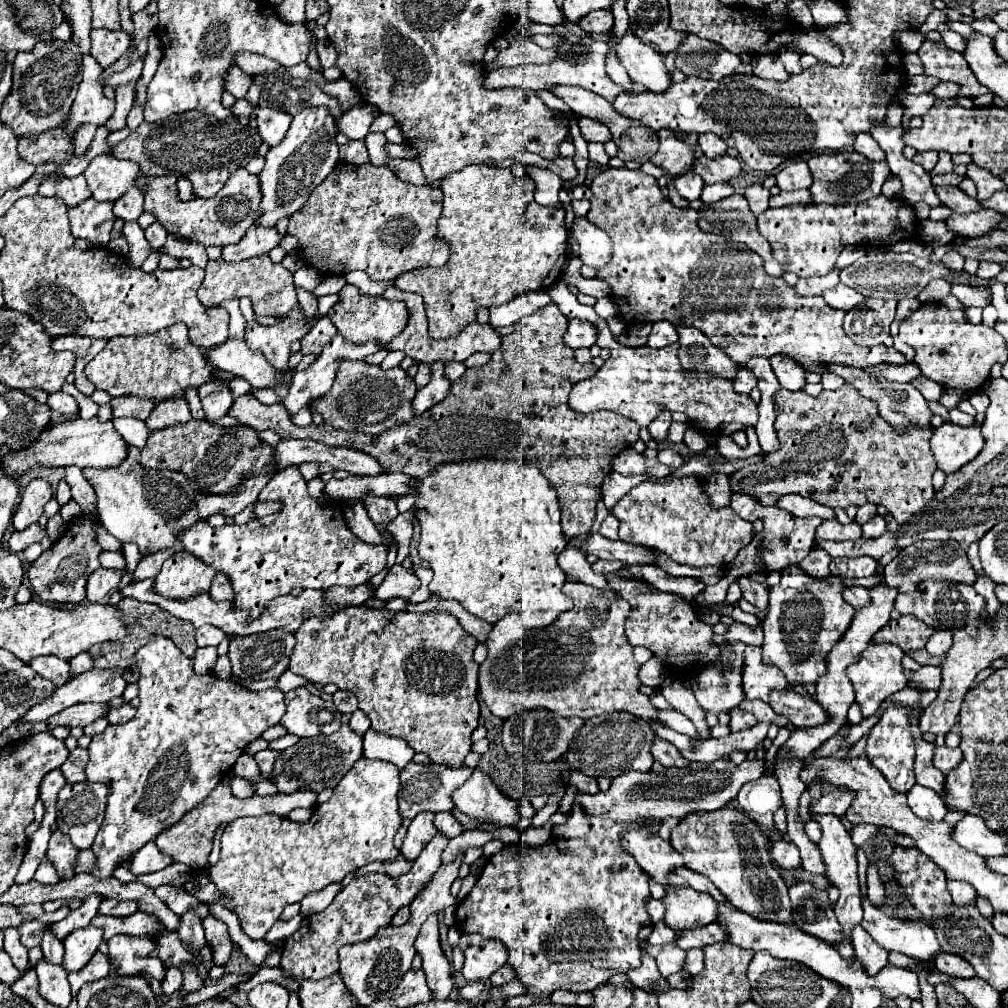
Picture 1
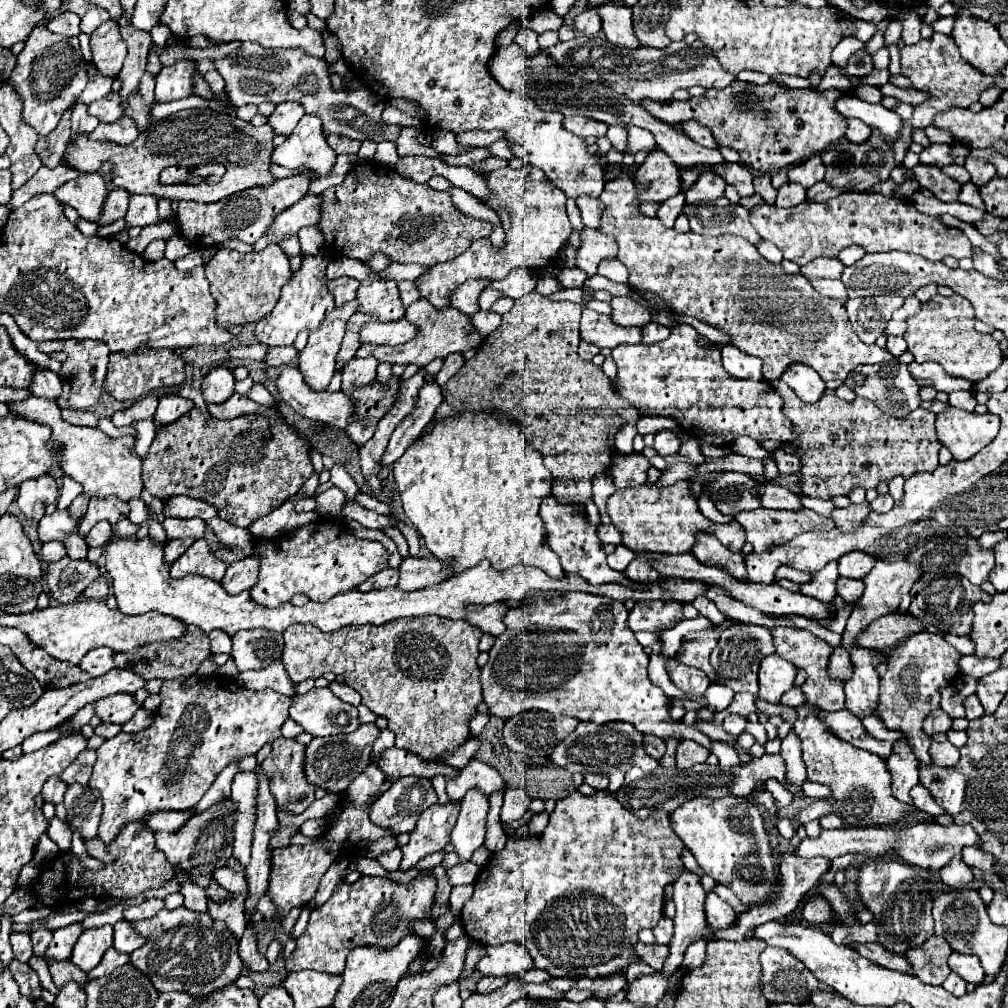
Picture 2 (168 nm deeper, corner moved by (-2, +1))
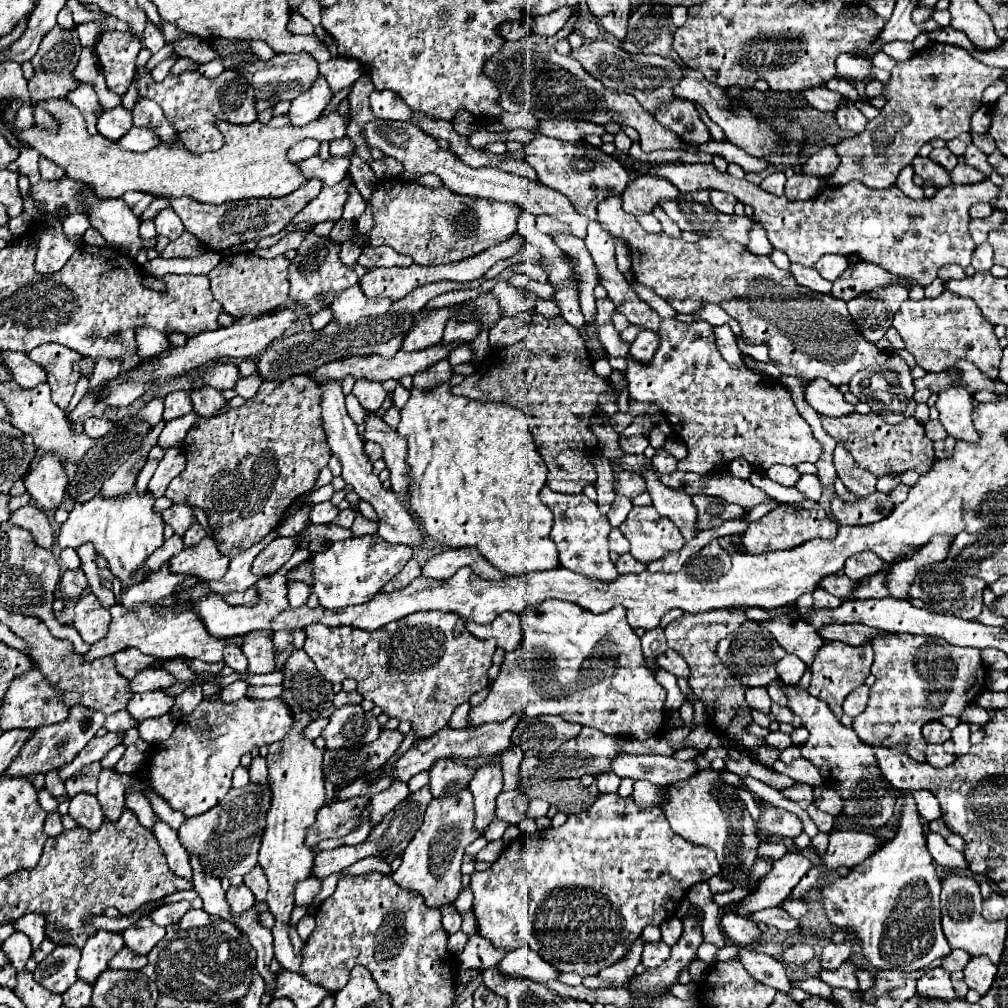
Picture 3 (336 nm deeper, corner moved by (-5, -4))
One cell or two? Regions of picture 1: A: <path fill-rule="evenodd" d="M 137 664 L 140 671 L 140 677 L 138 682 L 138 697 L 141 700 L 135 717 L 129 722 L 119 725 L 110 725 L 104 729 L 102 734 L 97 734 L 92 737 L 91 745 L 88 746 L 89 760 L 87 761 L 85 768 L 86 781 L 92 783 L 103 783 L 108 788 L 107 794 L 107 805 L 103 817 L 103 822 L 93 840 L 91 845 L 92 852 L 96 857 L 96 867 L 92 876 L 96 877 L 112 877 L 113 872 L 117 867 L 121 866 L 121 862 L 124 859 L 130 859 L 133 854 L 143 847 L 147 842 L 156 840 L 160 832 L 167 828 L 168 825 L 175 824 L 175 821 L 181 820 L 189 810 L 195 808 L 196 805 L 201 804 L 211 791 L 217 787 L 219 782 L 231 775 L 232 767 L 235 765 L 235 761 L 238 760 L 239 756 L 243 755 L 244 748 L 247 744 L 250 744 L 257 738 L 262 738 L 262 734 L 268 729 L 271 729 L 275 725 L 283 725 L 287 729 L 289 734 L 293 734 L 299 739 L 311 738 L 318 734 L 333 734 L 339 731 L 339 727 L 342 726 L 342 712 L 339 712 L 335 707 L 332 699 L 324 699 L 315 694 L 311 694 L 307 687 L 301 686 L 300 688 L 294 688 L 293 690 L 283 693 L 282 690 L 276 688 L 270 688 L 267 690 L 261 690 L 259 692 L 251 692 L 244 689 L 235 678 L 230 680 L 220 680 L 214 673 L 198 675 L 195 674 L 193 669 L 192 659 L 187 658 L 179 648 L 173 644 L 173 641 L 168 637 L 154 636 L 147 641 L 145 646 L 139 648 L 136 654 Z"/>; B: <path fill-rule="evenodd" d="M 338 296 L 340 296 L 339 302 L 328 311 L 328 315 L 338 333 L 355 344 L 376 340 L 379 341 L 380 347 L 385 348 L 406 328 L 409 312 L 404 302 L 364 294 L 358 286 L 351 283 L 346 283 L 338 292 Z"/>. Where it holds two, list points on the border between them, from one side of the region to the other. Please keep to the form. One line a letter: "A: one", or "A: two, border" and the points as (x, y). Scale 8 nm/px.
A: two, border (285, 693), (285, 711), (279, 720), (280, 724)
B: one

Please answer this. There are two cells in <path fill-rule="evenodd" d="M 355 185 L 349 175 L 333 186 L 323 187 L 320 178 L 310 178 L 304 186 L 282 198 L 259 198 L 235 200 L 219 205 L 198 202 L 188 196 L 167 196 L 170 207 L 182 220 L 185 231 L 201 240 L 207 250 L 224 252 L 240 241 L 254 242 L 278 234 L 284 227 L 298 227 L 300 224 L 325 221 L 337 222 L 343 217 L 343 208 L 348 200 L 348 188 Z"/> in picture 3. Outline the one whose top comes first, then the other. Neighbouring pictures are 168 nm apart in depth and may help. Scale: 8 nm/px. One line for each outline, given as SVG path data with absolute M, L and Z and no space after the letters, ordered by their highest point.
M349 175L336 185L323 187L320 194L296 215L290 226L298 227L307 222L333 221L336 223L341 220L344 205L348 200L348 188L351 185L355 185L355 181L353 176Z
M310 178L304 186L282 198L242 199L219 205L198 202L188 196L166 198L170 201L172 210L182 220L185 231L200 239L207 250L224 252L240 241L256 242L289 227L296 215L320 194L322 188L320 178Z

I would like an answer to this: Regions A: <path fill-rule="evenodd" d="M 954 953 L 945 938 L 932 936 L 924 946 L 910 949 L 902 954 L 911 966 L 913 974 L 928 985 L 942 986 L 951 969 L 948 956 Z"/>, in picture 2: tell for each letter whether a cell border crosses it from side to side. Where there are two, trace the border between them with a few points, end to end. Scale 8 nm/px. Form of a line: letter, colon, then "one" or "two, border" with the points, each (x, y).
A: one

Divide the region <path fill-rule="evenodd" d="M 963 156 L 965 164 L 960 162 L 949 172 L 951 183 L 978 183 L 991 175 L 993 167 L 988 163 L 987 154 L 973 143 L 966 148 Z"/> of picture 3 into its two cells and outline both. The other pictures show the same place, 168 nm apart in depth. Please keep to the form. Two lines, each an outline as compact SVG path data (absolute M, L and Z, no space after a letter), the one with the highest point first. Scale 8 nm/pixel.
M973 143L966 148L966 153L963 156L966 158L965 164L976 168L976 171L984 173L986 177L991 175L993 167L988 163L987 154L979 150Z
M960 162L950 172L951 183L978 183L986 178L984 173L976 171L976 168Z

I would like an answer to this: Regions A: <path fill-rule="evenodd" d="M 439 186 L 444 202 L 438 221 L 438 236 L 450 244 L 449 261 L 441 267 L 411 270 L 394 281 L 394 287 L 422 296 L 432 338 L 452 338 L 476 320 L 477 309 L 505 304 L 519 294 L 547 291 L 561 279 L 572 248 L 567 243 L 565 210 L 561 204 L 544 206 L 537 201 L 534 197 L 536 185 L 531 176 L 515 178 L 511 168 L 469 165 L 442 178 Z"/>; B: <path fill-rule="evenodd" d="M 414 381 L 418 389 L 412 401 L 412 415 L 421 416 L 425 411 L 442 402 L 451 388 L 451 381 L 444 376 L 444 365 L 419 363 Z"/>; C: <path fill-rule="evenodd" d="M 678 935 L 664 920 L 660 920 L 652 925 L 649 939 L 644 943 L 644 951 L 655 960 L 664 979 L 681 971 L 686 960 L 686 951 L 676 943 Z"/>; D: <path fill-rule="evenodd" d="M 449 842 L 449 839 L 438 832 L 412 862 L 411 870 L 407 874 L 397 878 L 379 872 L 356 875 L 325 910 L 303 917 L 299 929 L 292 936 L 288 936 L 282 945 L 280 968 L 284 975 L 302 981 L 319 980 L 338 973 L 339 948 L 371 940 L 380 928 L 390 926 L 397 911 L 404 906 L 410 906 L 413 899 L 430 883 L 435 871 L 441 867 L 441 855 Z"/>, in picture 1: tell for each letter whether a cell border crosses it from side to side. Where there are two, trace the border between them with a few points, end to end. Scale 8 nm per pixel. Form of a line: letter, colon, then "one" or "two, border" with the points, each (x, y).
A: one
B: two, border (432, 364), (429, 381), (418, 388)
C: two, border (675, 941), (661, 944), (646, 943)
D: one

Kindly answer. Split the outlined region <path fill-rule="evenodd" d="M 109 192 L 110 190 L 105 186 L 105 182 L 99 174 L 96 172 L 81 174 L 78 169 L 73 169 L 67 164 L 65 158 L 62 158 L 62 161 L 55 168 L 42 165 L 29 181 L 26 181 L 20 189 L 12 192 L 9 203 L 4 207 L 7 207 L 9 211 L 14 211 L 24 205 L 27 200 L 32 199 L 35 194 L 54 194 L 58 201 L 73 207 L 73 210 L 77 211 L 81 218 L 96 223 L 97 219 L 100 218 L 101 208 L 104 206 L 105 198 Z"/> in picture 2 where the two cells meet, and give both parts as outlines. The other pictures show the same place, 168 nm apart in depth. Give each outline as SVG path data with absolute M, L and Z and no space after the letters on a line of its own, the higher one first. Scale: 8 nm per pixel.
M62 158L55 168L42 165L29 181L12 192L9 203L4 207L7 207L9 211L14 211L24 205L27 200L32 199L35 194L54 194L58 187L77 179L79 175L82 175L81 172L67 164L65 158Z
M93 172L83 173L61 185L55 190L54 197L64 205L73 207L81 218L96 223L109 192L103 178Z

